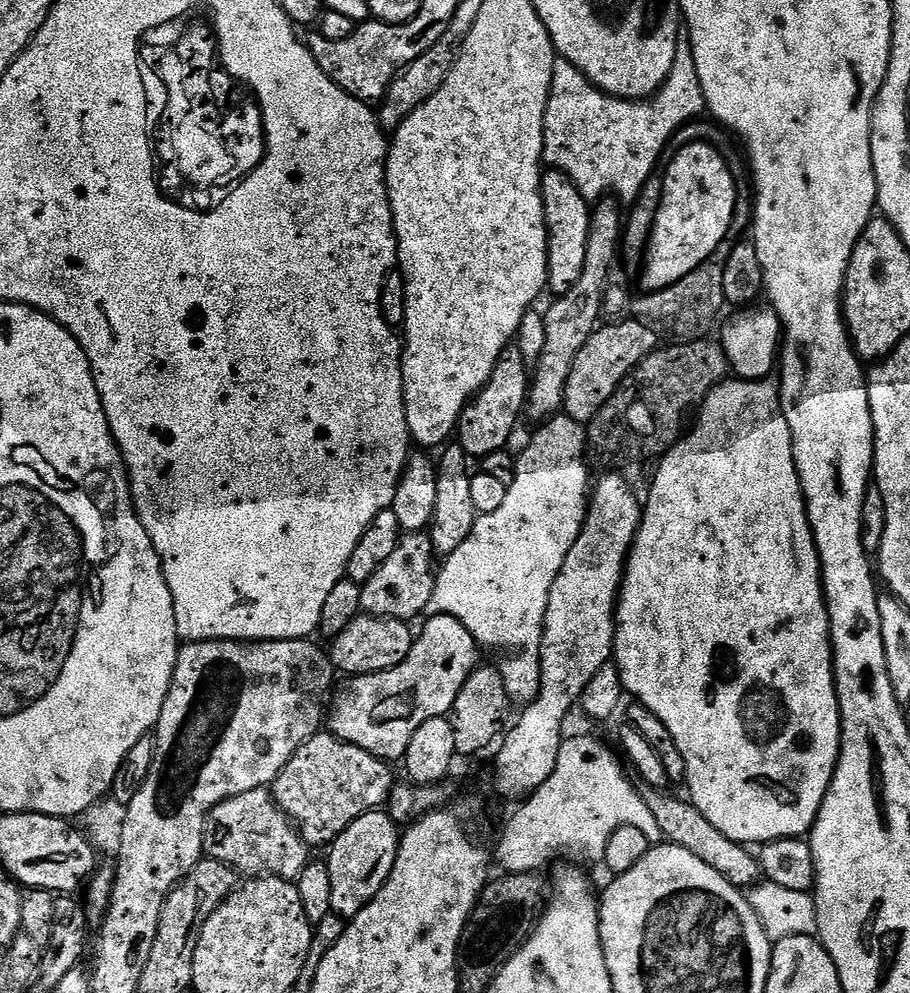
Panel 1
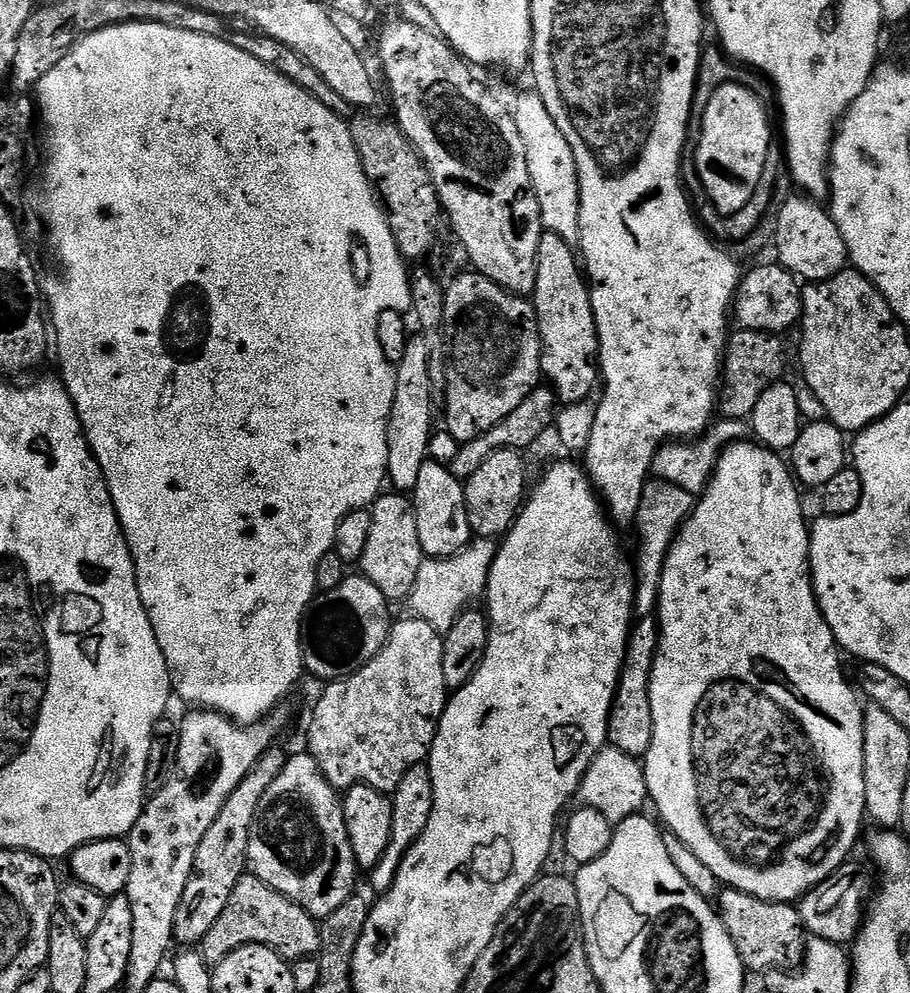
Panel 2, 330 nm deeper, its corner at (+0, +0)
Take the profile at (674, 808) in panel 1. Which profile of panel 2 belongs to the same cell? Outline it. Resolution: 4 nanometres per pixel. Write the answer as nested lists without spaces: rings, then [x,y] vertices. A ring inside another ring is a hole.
[[[725,887],[719,893],[719,900],[720,921],[726,926],[730,938],[734,938],[734,946],[738,946],[738,954],[749,973],[796,970],[803,965],[806,933],[800,923],[799,907],[795,903],[770,902],[730,887]]]

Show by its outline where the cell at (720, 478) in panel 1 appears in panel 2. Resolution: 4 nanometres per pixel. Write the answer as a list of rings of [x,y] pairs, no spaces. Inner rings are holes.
[[[756,442],[726,447],[707,488],[697,499],[695,510],[672,543],[662,570],[658,605],[660,641],[650,678],[654,742],[650,742],[650,750],[642,757],[642,763],[648,798],[651,807],[656,807],[655,815],[667,831],[694,850],[695,856],[711,870],[714,878],[720,880],[721,885],[754,894],[754,898],[790,904],[830,878],[851,857],[848,855],[860,836],[860,823],[866,820],[866,778],[862,700],[857,689],[853,685],[852,689],[844,677],[844,668],[840,665],[841,649],[826,618],[820,613],[820,603],[816,601],[812,585],[812,537],[809,521],[804,521],[804,508],[800,505],[801,489],[791,467],[779,458],[775,451]]]

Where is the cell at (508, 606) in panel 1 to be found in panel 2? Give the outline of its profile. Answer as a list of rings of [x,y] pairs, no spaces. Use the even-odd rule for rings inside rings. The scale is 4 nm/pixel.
[[[476,538],[459,552],[454,553],[444,559],[425,558],[422,566],[418,570],[418,578],[414,578],[414,590],[408,595],[406,601],[407,607],[412,607],[411,615],[415,619],[422,622],[430,622],[430,626],[434,626],[434,630],[438,630],[442,634],[450,630],[450,626],[454,626],[454,622],[461,614],[466,611],[476,599],[483,597],[488,590],[488,575],[490,574],[490,566],[496,557],[497,545],[488,538]]]

